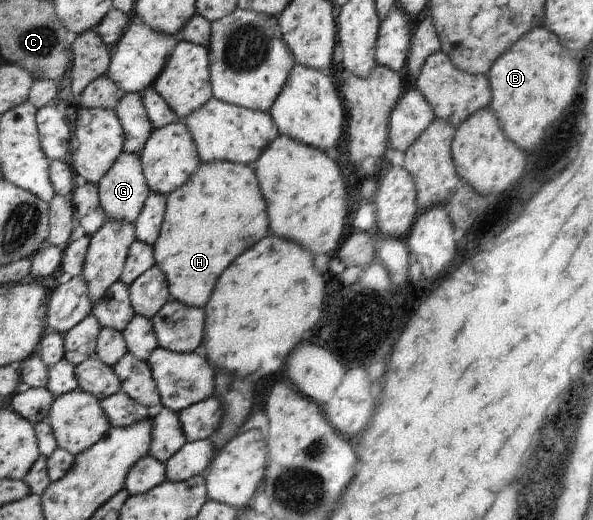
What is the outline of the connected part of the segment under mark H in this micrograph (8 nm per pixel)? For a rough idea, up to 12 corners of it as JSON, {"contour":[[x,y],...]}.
{"contour":[[200,163],[155,247],[171,300],[204,309],[268,236],[253,166]]}

